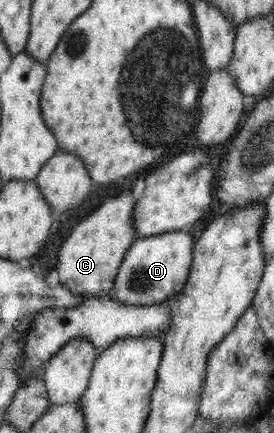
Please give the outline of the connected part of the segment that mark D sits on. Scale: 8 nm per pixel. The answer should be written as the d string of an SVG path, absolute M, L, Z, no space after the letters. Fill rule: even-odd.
M188 229L163 232L153 236L139 236L127 249L126 258L113 284L113 295L121 305L153 306L171 302L183 292L193 262L193 237Z

